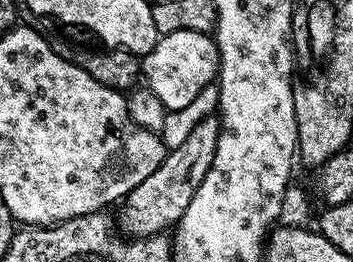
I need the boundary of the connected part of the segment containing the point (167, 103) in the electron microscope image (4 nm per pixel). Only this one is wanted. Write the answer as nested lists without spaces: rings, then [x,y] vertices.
[[[194,30],[162,35],[154,49],[141,58],[141,70],[146,85],[168,111],[181,111],[206,85],[219,76],[220,55],[215,38],[211,34]]]

